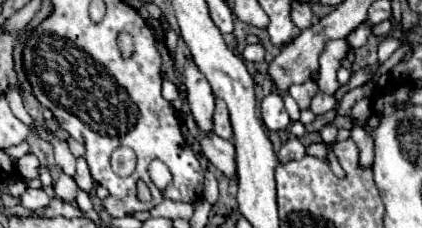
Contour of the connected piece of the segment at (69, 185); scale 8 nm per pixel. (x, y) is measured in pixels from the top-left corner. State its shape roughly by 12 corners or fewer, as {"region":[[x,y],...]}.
{"region":[[60,175],[54,191],[62,201],[76,199],[76,183],[68,175]]}

